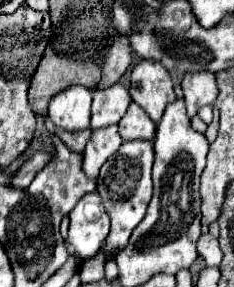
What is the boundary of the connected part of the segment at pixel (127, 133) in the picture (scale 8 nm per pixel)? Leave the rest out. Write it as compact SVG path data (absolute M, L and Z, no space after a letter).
M131 103L127 113L119 121L119 135L123 141L137 141L137 139L153 139L155 133L155 123L149 121L145 111L137 105Z

